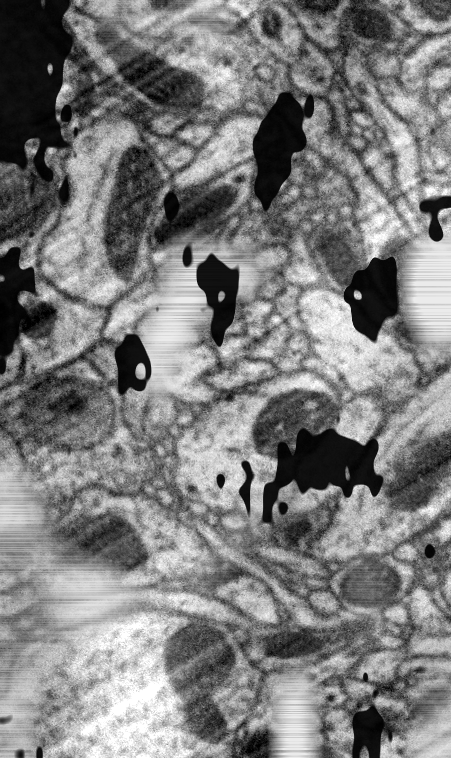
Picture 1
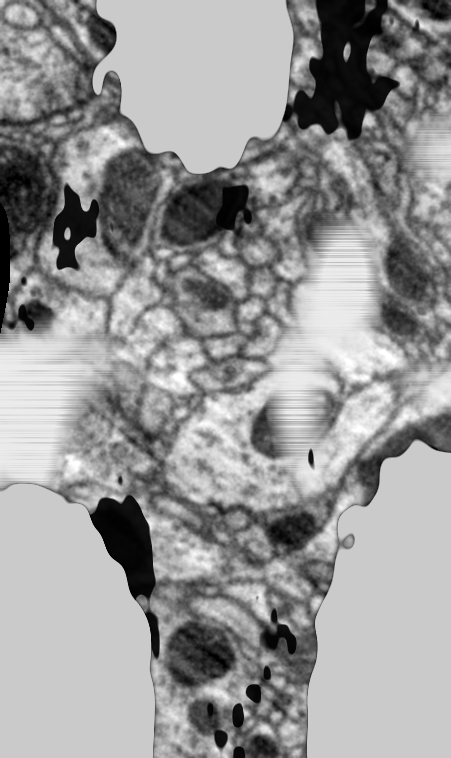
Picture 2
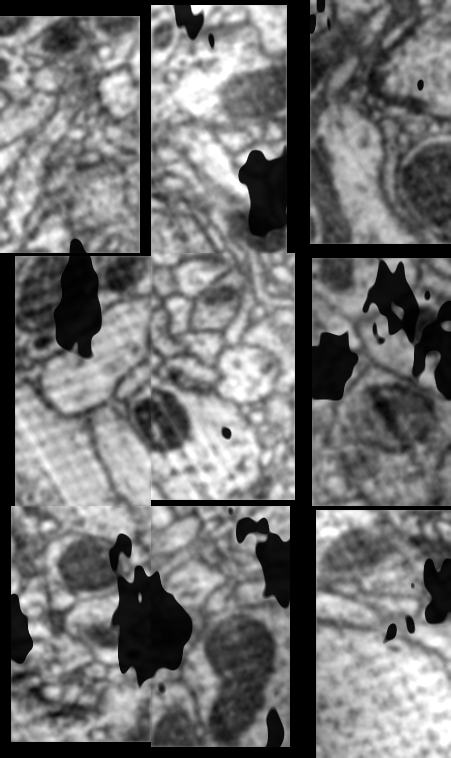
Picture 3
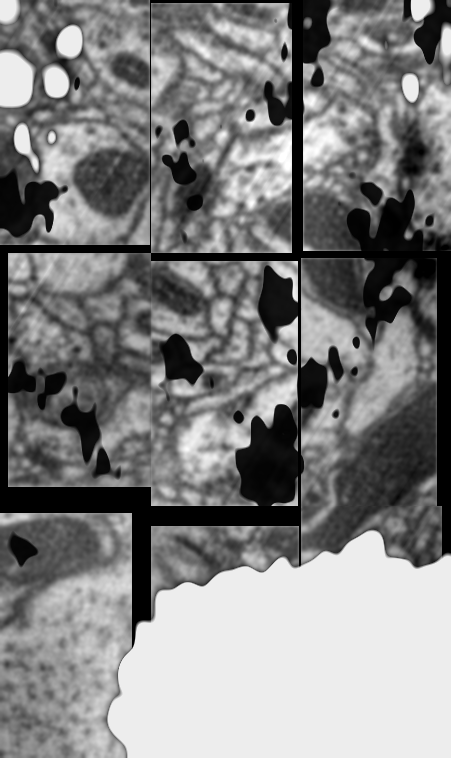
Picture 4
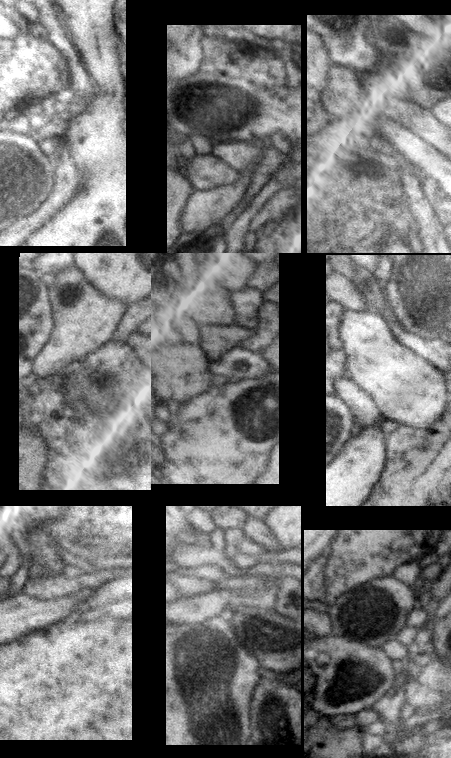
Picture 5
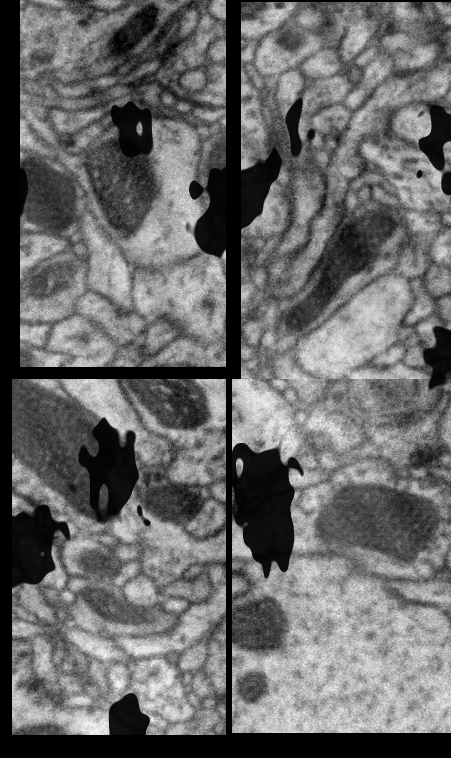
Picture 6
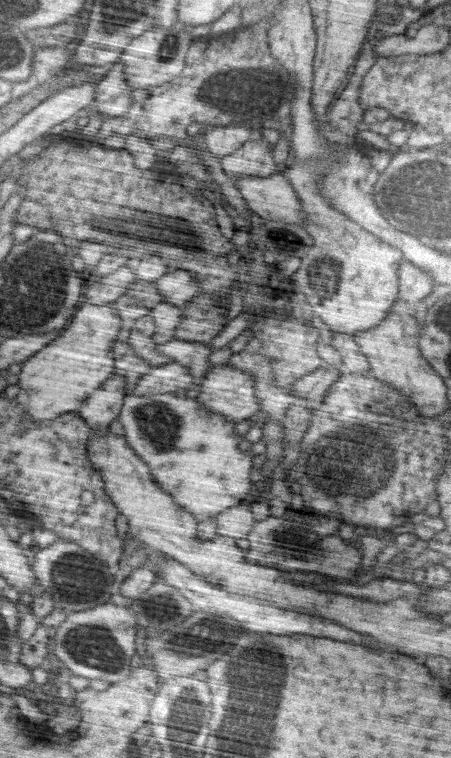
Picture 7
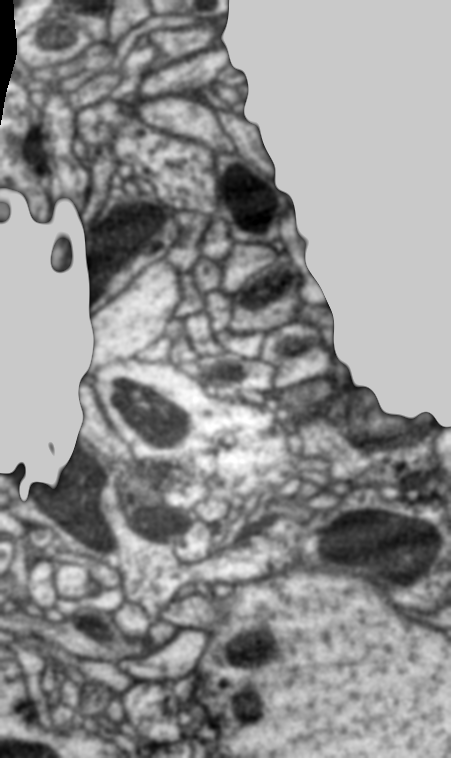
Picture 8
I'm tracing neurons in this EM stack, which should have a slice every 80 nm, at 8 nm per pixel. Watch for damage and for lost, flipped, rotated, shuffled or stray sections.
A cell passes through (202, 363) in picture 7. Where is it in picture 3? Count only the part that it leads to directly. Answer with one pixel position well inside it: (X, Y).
(207, 345)

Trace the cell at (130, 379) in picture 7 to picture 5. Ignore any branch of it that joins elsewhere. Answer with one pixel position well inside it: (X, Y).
(332, 367)

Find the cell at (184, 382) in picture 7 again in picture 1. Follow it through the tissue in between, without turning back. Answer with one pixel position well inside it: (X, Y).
(248, 371)

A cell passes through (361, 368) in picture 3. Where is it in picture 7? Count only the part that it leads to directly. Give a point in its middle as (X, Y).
(313, 387)

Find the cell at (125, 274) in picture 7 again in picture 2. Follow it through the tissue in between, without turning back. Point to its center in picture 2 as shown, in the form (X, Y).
(278, 223)

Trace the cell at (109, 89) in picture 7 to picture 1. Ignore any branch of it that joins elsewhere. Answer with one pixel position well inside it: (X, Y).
(312, 76)

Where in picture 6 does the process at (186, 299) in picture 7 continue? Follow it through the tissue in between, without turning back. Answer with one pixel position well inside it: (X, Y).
(31, 249)

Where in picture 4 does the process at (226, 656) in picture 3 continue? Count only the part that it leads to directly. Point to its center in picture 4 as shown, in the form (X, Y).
(102, 688)

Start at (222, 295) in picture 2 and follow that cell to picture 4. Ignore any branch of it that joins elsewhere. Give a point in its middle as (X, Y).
(159, 302)

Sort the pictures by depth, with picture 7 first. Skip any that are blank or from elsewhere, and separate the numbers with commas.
7, 5, 3, 1, 2, 6, 8, 4

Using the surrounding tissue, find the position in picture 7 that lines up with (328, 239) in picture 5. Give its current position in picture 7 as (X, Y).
(120, 217)

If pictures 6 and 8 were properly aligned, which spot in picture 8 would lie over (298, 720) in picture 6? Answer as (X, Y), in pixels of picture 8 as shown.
(292, 745)

